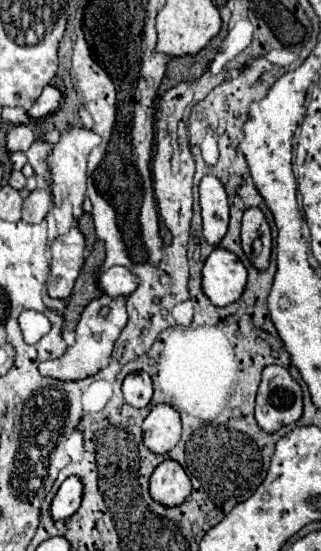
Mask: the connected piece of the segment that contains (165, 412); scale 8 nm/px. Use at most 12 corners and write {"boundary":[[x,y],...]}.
{"boundary":[[158,404],[146,416],[144,444],[164,454],[178,444],[176,408]]}

